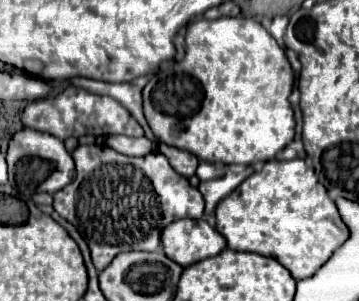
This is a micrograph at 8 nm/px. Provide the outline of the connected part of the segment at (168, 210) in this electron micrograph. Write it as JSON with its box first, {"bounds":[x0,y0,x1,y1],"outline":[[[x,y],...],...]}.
{"bounds":[54,146,204,272],"outline":[[[78,146],[72,152],[72,158],[76,162],[76,178],[70,186],[54,194],[54,210],[78,228],[92,252],[92,262],[98,272],[102,272],[120,252],[160,250],[160,234],[168,224],[178,218],[202,218],[204,214],[202,194],[192,188],[186,178],[176,174],[160,152],[150,152],[144,158],[130,158],[118,154],[110,146]]]}

